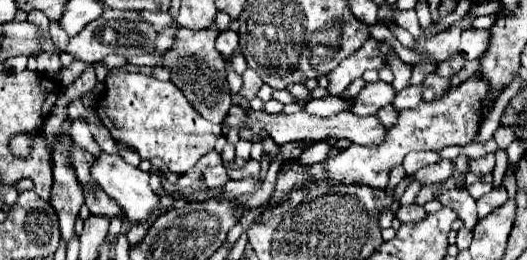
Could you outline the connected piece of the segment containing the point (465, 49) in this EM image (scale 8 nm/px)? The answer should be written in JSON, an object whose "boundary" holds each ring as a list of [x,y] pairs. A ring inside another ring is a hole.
{"boundary":[[[470,27],[470,29],[462,31],[458,53],[466,61],[474,61],[474,59],[482,57],[482,51],[486,51],[488,39],[490,39],[490,31],[488,29],[474,29],[474,27]]]}

